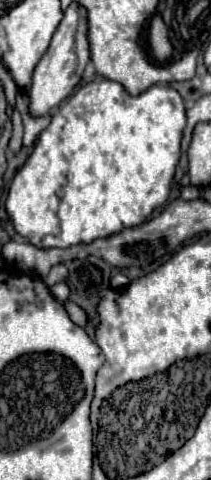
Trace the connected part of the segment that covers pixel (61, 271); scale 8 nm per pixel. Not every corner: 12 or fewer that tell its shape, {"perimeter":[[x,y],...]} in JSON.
{"perimeter":[[56,264],[44,280],[48,286],[66,280],[64,264]]}

